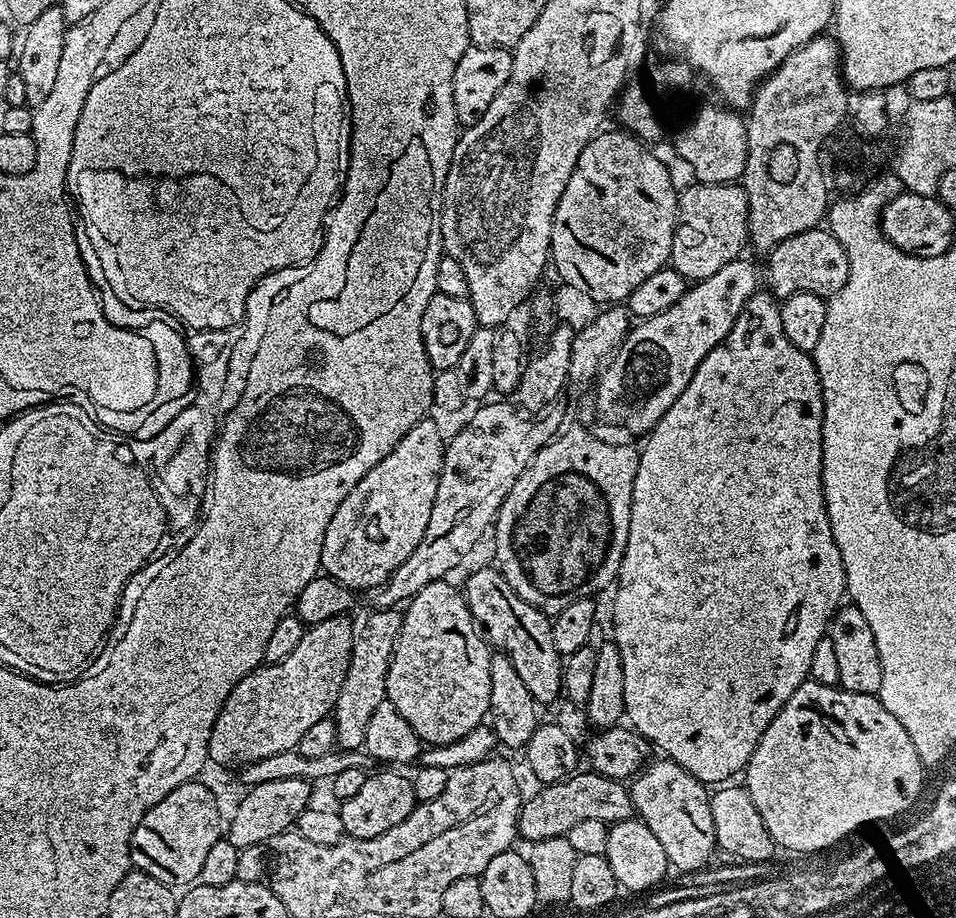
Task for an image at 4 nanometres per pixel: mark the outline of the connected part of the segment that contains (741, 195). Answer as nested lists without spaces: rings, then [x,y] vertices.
[[[692,182],[688,189],[681,191],[676,206],[676,229],[672,239],[670,267],[678,270],[685,280],[695,282],[718,274],[731,260],[741,255],[740,251],[748,244],[748,196],[739,183],[702,184]]]

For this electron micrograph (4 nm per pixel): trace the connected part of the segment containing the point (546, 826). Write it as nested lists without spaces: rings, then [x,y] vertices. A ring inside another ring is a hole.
[[[591,770],[577,771],[566,780],[557,784],[546,784],[532,797],[520,805],[520,817],[516,830],[521,841],[535,842],[549,840],[554,836],[564,836],[572,827],[590,819],[602,822],[607,826],[623,820],[633,819],[634,807],[632,793],[627,783],[611,780]]]

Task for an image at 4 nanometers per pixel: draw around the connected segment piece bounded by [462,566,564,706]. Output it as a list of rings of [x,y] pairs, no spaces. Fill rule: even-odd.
[[[495,567],[480,568],[468,576],[468,581],[462,584],[464,599],[468,601],[470,614],[475,618],[477,625],[482,629],[489,645],[493,649],[502,649],[503,655],[508,656],[514,662],[514,668],[526,682],[526,688],[534,697],[537,705],[552,704],[556,699],[561,699],[564,687],[564,666],[560,651],[554,646],[554,634],[552,633],[552,620],[540,613],[541,609],[535,604],[526,602],[506,582],[506,578]]]

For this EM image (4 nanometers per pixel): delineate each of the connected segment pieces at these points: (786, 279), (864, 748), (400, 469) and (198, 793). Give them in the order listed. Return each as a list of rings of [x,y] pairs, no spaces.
[[[817,226],[806,230],[802,234],[794,234],[794,238],[786,238],[777,248],[767,253],[768,280],[773,296],[783,298],[795,292],[818,294],[830,297],[842,286],[846,286],[848,277],[848,255],[846,250],[834,238],[831,231]]]
[[[809,678],[790,694],[782,710],[766,726],[742,779],[748,797],[763,814],[773,841],[781,849],[820,852],[863,824],[902,815],[919,798],[924,788],[924,772],[926,765],[918,758],[906,726],[886,710],[879,695],[854,694]]]
[[[431,418],[419,420],[398,446],[342,498],[342,506],[334,510],[322,542],[320,566],[327,575],[353,590],[375,590],[406,562],[414,546],[422,542],[422,534],[426,534],[445,447],[439,426]]]
[[[199,779],[186,782],[146,810],[132,835],[133,869],[150,874],[150,878],[158,878],[158,882],[169,886],[192,886],[199,881],[206,853],[214,847],[214,842],[222,839],[220,804],[215,794],[200,783]]]

